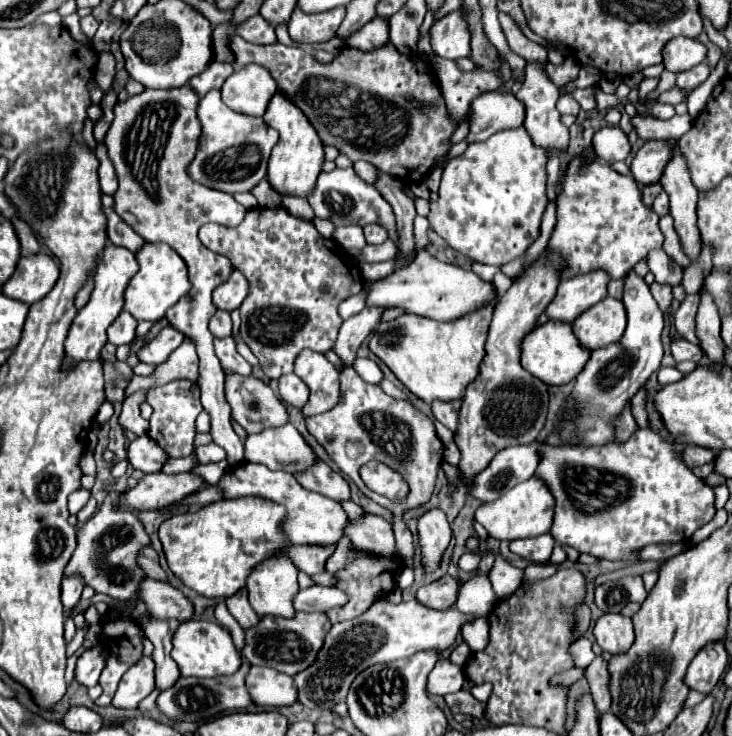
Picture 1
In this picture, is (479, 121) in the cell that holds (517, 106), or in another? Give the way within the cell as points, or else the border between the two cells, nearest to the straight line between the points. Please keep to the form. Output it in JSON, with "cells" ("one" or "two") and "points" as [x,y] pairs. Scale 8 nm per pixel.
{"cells":"one","points":[[504,113],[485,119]]}

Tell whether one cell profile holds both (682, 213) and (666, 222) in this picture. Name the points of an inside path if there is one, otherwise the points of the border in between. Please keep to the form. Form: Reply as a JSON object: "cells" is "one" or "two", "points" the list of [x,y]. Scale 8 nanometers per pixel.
{"cells":"two","points":[[669,215],[673,218],[673,225],[676,229],[676,232],[678,233],[678,238],[681,247],[683,248],[685,255],[691,260],[691,262]]}

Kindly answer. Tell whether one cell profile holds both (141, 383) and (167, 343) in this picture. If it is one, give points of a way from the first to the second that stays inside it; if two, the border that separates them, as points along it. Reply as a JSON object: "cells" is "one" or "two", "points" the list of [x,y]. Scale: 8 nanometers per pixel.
{"cells":"two","points":[[157,367],[160,364],[166,362],[166,360],[168,360],[168,358],[183,344],[185,337]]}

